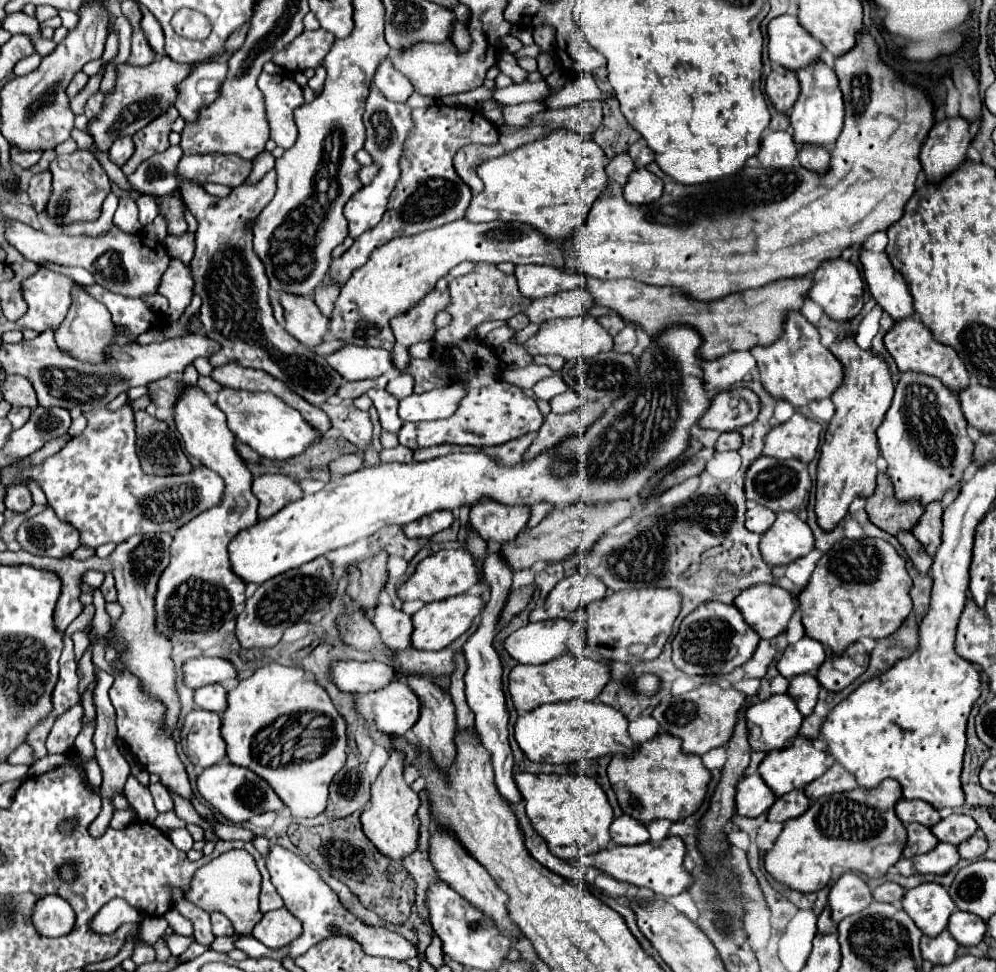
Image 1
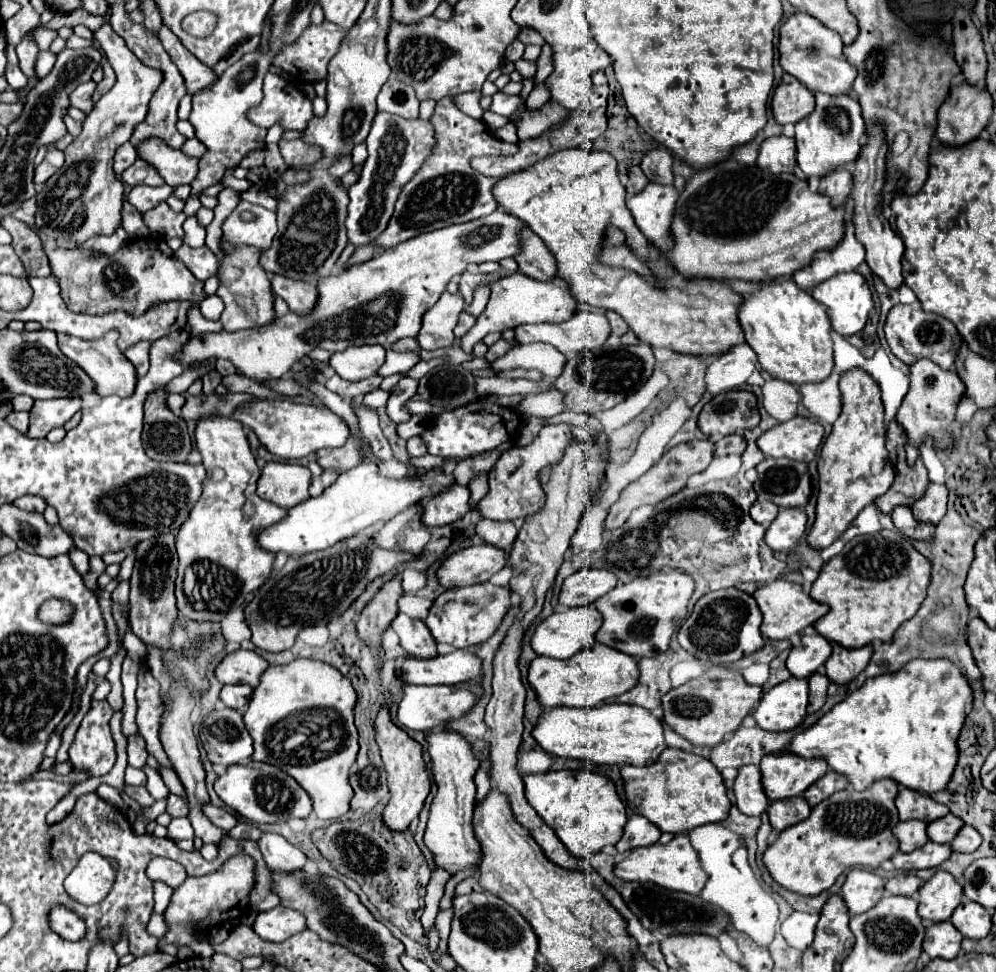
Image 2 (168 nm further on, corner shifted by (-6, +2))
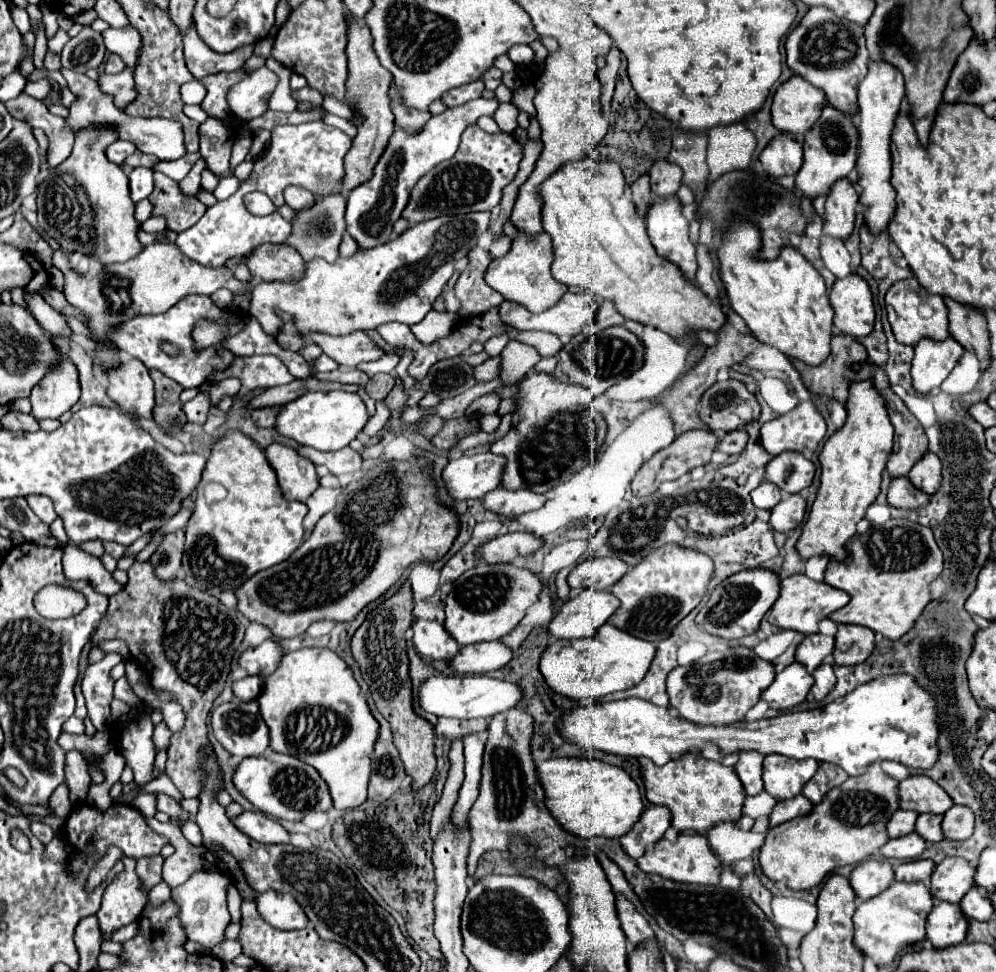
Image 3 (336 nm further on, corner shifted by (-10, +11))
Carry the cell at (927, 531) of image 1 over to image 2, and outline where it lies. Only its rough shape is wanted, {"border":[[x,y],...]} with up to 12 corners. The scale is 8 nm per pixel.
{"border":[[930,483],[912,505],[914,519],[938,525],[946,515],[946,485]]}

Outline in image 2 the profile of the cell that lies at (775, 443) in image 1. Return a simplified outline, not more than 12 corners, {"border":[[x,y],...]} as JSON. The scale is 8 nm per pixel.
{"border":[[806,417],[780,423],[758,439],[766,457],[810,463],[824,427]]}

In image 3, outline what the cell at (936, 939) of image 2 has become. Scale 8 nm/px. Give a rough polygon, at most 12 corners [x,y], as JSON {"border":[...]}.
{"border":[[936,902],[926,922],[934,948],[964,942],[968,920],[958,904]]}

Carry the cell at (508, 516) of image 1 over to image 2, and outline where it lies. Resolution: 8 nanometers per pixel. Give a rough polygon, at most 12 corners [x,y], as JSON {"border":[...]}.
{"border":[[548,423],[530,447],[504,451],[480,517],[522,521],[544,505],[538,473],[574,435]]}

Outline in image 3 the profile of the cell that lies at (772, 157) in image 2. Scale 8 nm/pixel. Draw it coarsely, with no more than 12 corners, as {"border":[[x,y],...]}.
{"border":[[778,134],[760,152],[768,176],[796,174],[802,142]]}

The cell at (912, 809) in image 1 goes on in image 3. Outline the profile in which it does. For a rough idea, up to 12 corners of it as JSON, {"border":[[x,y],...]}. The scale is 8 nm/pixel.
{"border":[[924,774],[898,784],[902,810],[944,814],[950,796]]}

